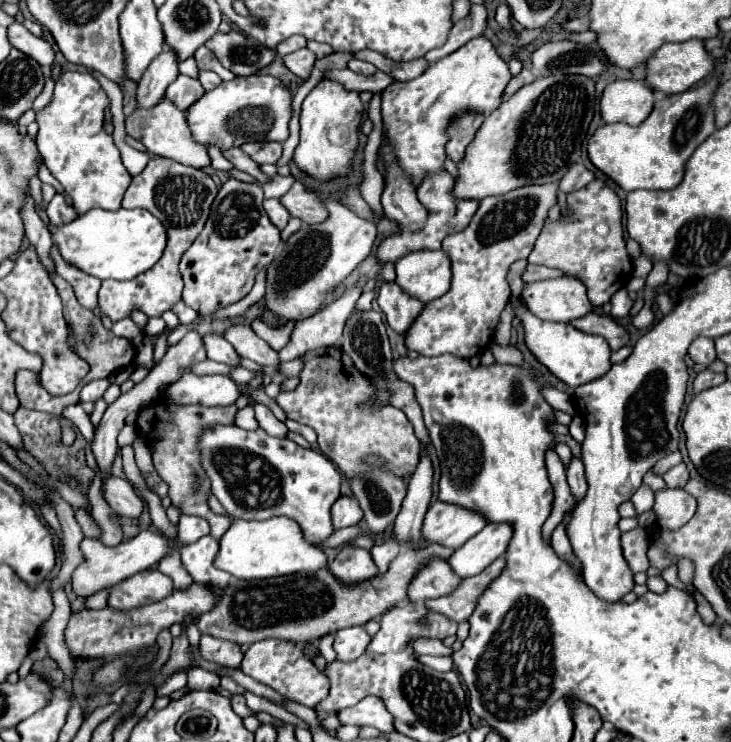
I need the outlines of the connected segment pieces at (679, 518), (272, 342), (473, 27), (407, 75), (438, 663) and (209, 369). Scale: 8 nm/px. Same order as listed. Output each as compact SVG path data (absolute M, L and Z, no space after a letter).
M663 488L663 490L657 490L655 494L653 512L657 514L659 526L677 530L687 520L693 518L695 510L697 510L697 500L691 494L687 494L685 490Z
M257 318L251 323L251 327L259 337L263 338L274 350L279 352L289 342L294 322L288 321L287 325L278 330L270 328Z
M471 4L471 10L469 10L467 18L459 20L449 30L447 42L441 48L433 48L431 52L427 52L425 58L429 62L437 62L443 56L447 56L447 54L455 52L457 48L461 48L463 44L467 44L469 40L473 40L477 36L483 36L485 28L487 28L487 10L485 10L485 6L483 4Z
M361 50L361 52L355 54L355 58L375 64L379 70L383 70L389 76L393 76L399 82L407 82L411 78L417 78L429 66L429 62L425 58L411 60L411 62L395 62L395 60L387 60L383 54L379 54L375 50Z
M415 656L421 664L433 668L433 670L451 670L453 668L453 660L451 656Z
M205 360L201 364L195 364L189 372L195 372L195 374L231 374L231 366L225 366L225 364L219 364L219 362L211 362L211 360Z

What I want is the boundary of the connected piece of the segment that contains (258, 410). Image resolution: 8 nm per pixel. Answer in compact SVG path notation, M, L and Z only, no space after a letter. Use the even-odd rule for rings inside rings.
M255 404L253 408L255 408L255 416L257 416L259 426L261 426L267 434L271 434L271 436L279 436L279 438L285 438L285 436L287 436L287 428L285 428L285 424L279 422L267 406L263 406L263 404Z

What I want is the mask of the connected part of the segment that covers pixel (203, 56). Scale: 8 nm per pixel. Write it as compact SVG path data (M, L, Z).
M201 46L201 48L195 52L195 60L197 60L197 66L199 66L201 70L213 70L213 72L217 72L223 80L233 80L233 78L235 78L235 74L233 74L231 70L223 68L221 62L215 58L215 54L209 52L205 46Z

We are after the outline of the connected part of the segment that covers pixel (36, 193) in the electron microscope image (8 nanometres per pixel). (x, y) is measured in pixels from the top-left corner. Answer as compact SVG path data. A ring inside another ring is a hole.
M34 176L30 179L29 186L30 186L30 194L35 200L35 208L37 208L39 216L43 218L43 222L47 222L47 224L49 224L49 218L47 218L47 214L43 212L43 203L41 194L42 182L39 180L38 176Z

